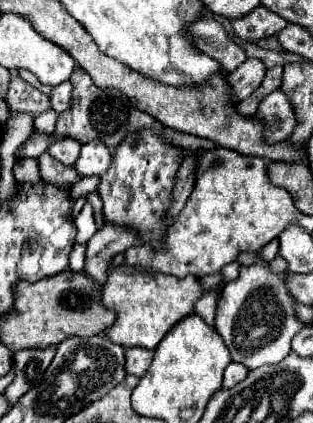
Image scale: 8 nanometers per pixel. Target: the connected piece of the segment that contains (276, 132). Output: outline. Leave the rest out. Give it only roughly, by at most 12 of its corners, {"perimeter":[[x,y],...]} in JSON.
{"perimeter":[[279,89],[261,101],[255,119],[269,143],[287,139],[297,123]]}

